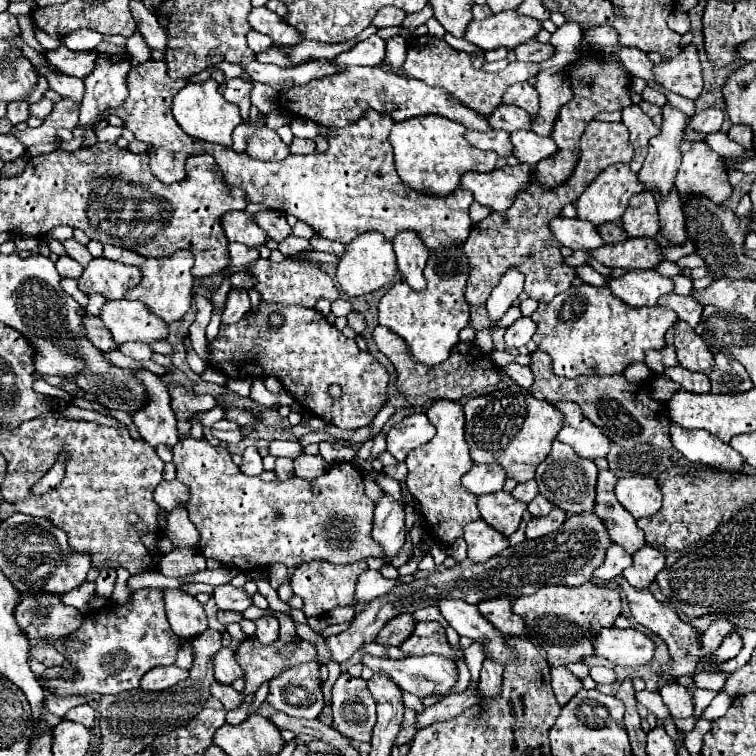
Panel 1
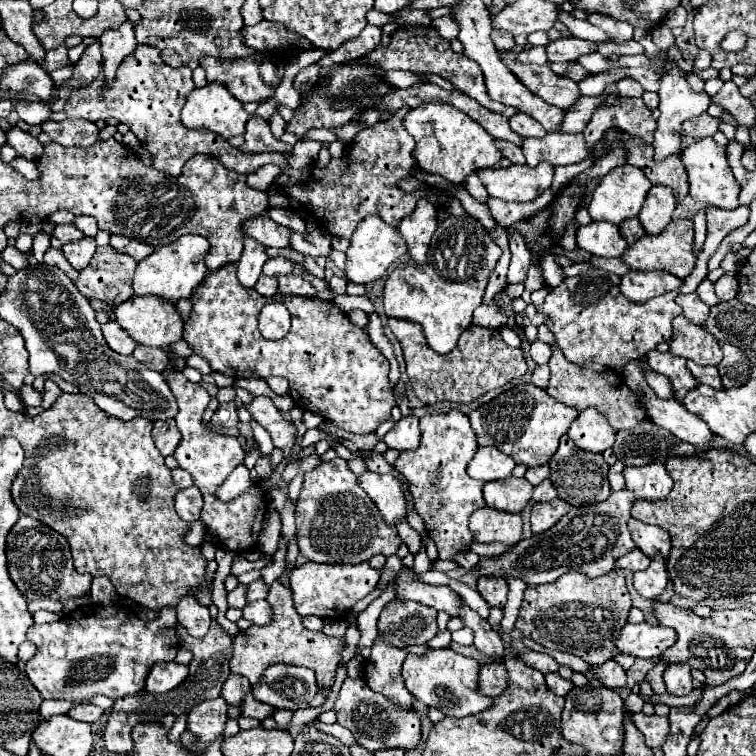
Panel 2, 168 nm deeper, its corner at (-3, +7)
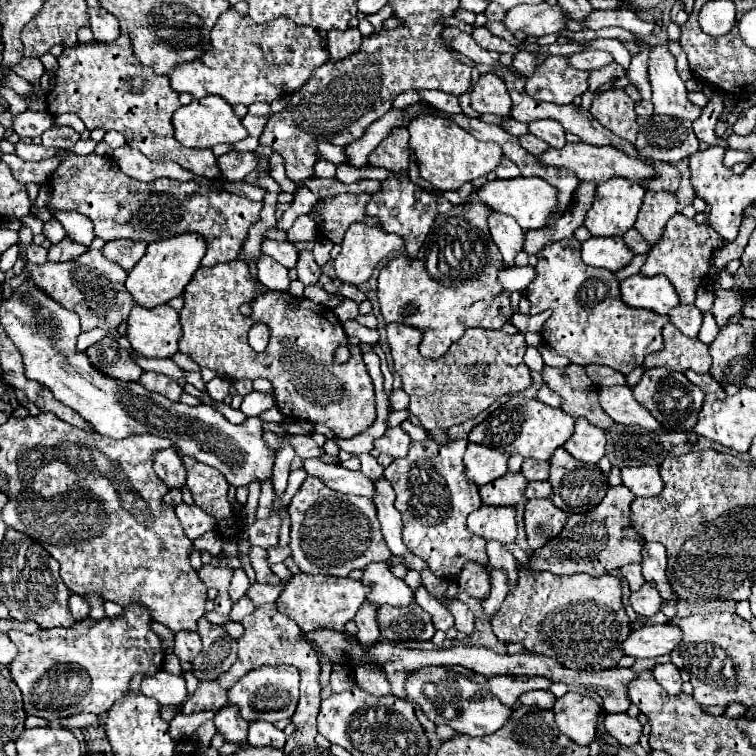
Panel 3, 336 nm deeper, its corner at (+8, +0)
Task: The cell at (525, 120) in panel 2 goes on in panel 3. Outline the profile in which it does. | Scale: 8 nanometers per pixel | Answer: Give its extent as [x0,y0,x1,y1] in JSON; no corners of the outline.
[520,135,550,157]

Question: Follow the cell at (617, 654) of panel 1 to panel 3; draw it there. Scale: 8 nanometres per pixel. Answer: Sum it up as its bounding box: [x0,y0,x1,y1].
[622,623,682,659]

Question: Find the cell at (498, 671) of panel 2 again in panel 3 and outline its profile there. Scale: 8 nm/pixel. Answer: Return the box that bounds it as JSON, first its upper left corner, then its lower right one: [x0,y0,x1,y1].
[488,675,552,705]

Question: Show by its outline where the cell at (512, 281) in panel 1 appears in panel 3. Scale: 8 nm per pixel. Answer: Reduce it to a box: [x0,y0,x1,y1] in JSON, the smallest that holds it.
[488,211,524,267]

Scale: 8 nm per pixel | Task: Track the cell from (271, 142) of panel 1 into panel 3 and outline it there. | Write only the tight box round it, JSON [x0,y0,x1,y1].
[216,151,256,181]

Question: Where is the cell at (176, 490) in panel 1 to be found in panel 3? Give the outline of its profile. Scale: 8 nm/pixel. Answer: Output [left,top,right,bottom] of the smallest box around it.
[176,503,216,541]

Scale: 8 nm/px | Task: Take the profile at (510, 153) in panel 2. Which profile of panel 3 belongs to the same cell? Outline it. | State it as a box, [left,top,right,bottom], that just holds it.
[494,159,520,179]

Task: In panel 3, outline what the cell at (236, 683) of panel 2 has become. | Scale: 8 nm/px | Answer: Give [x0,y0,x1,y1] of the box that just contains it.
[214,707,248,745]

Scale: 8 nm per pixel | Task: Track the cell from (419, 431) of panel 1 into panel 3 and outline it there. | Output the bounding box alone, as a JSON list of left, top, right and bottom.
[374,427,410,459]

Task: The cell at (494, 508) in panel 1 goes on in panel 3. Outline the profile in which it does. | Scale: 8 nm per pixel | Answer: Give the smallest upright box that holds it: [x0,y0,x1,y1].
[480,473,528,505]

